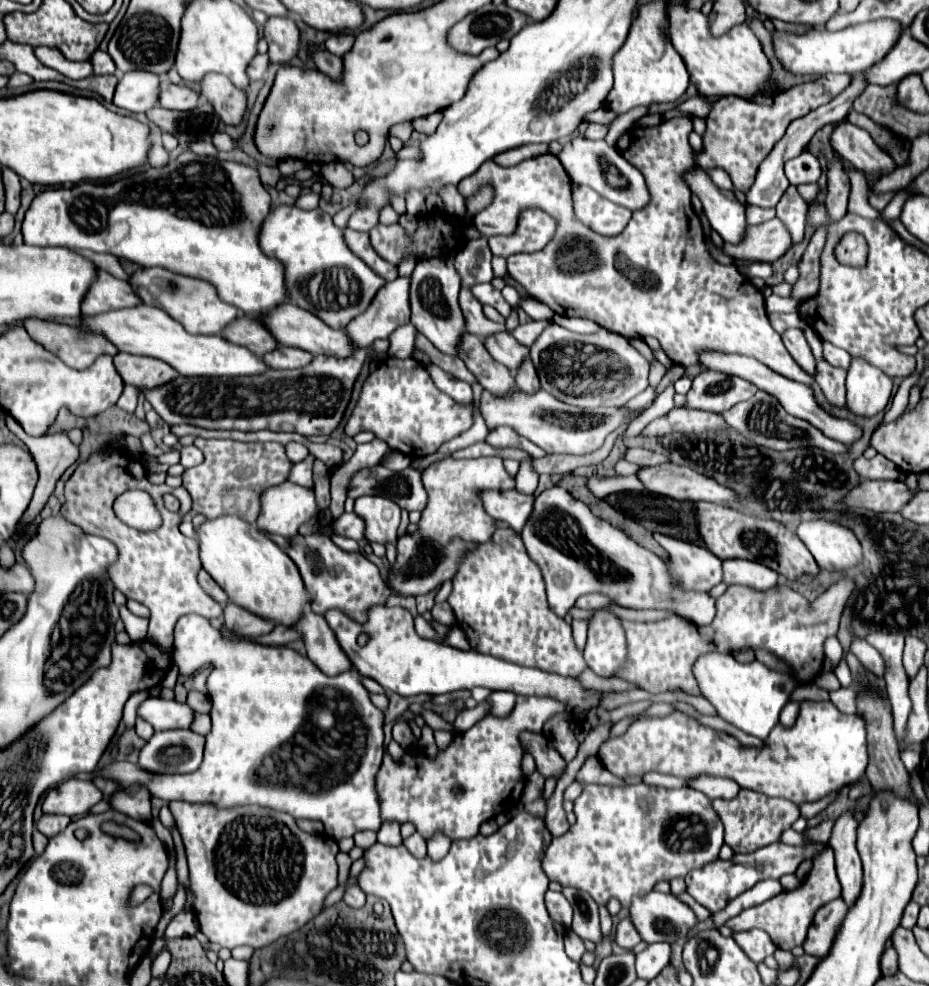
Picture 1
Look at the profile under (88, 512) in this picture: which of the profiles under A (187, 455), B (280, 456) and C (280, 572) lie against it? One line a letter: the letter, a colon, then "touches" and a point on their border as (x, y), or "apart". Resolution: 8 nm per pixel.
A: apart
B: touches (189, 495)
C: touches (198, 552)

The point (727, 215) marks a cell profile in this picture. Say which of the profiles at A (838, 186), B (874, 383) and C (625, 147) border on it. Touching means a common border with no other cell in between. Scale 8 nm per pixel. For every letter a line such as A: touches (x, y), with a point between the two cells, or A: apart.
A: apart
B: apart
C: touches (686, 182)

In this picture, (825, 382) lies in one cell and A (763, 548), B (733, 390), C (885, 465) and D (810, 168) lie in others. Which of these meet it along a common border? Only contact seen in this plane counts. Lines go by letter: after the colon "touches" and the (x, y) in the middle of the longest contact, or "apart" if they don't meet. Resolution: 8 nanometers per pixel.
A: apart
B: apart
C: apart
D: apart

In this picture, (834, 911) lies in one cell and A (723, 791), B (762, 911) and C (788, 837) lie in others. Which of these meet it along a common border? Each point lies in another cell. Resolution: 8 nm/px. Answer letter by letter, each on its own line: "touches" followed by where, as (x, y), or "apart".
A: apart
B: touches (814, 915)
C: apart

